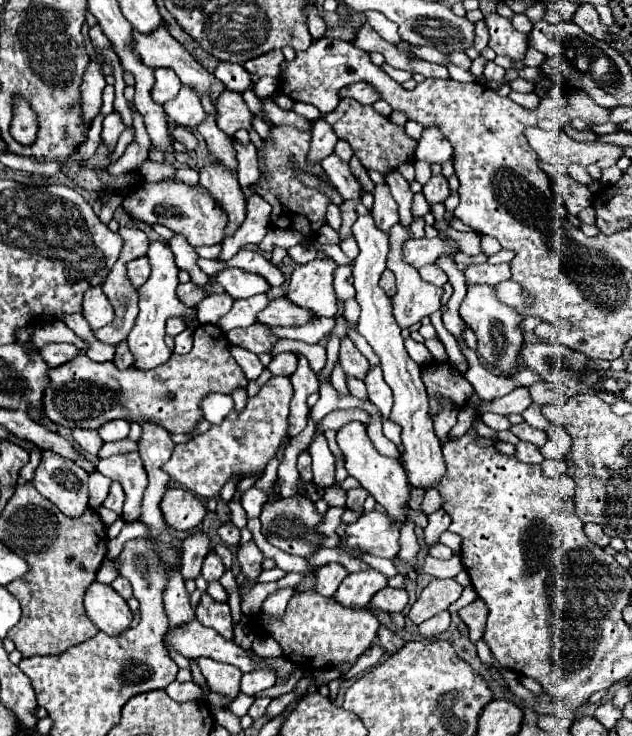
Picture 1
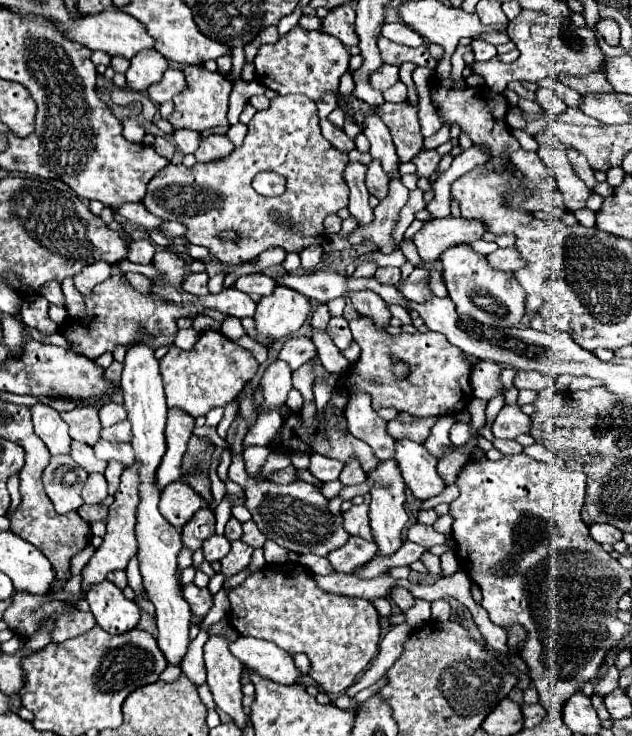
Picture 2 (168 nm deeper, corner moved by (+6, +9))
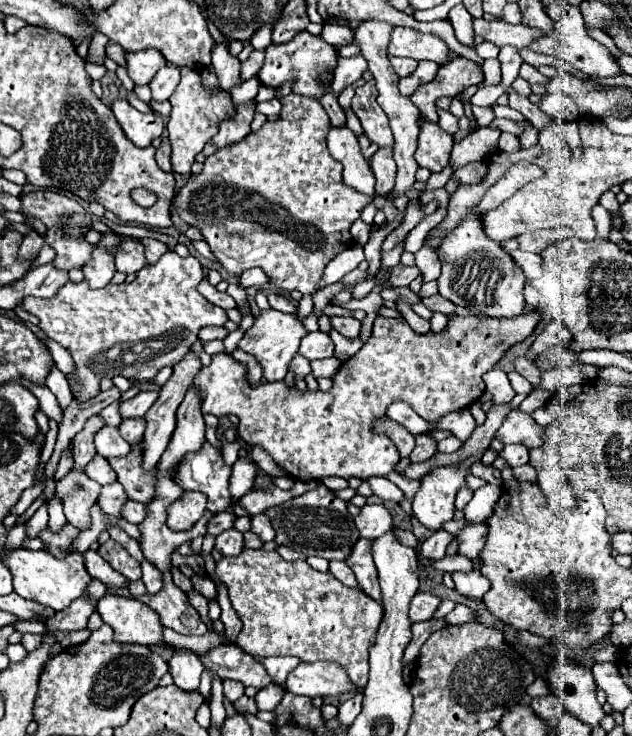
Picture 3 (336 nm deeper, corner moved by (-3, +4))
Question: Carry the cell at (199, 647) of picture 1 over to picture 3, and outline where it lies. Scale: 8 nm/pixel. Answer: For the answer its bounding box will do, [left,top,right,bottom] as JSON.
[287,661,357,697]

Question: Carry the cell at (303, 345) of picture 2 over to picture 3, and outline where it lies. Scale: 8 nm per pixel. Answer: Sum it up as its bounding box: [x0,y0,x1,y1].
[299,331,333,361]

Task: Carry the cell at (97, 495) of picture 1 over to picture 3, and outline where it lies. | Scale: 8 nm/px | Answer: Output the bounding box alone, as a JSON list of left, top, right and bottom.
[99,483,127,517]

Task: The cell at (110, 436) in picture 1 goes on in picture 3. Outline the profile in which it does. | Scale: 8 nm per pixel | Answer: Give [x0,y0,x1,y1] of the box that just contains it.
[121,391,157,419]

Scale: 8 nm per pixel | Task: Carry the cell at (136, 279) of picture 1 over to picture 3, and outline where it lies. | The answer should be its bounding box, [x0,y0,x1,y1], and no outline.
[141,239,169,265]

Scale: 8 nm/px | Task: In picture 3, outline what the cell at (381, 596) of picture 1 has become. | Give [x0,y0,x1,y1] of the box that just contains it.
[409,591,441,621]

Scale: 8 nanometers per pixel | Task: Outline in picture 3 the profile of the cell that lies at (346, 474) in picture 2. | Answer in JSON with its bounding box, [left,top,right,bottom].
[369,477,405,503]

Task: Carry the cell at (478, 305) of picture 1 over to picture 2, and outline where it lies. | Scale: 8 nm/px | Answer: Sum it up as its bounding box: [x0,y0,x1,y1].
[440,244,526,326]

